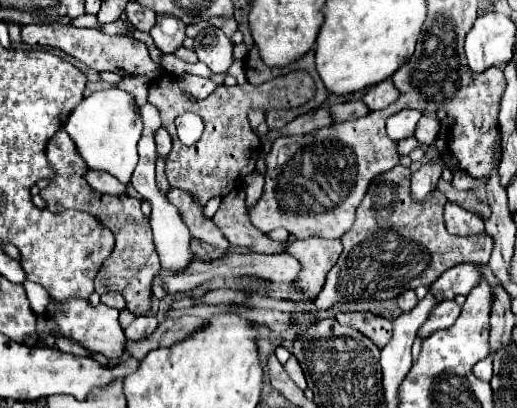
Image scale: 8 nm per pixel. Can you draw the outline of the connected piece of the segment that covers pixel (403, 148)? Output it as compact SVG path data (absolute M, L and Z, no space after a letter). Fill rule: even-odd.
M414 137L398 141L398 153L400 156L409 155L409 153L415 148L420 148L426 152L429 146L418 143Z

